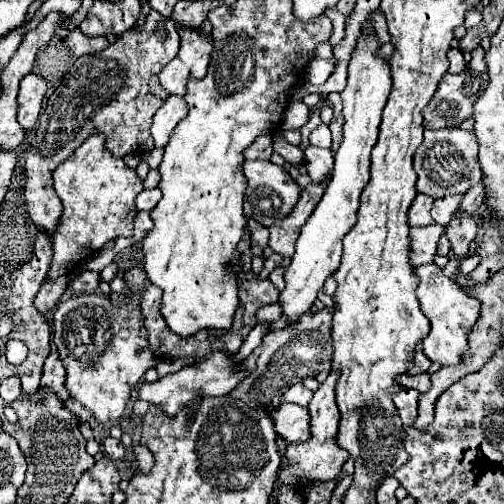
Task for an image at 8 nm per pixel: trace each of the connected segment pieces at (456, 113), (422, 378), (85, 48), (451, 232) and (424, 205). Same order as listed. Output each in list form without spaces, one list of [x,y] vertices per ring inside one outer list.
[[[464,69],[458,75],[446,73],[430,103],[422,109],[426,129],[442,129],[460,125],[472,115],[472,105],[488,85],[488,75]]]
[[[420,373],[420,375],[398,375],[398,383],[406,389],[416,389],[420,393],[426,393],[430,387],[430,375],[428,373]]]
[[[74,29],[68,35],[68,47],[76,53],[76,55],[88,55],[94,51],[102,51],[104,47],[108,47],[110,43],[104,37],[88,37],[84,35],[80,29]]]
[[[454,213],[452,221],[446,227],[446,235],[452,243],[452,251],[458,259],[468,257],[468,247],[472,243],[472,239],[478,233],[478,225],[476,219],[472,215],[462,215],[458,217],[458,213]]]
[[[422,193],[416,195],[416,199],[412,201],[412,207],[410,207],[410,211],[408,211],[408,223],[410,223],[410,227],[432,225],[432,223],[434,223],[434,219],[432,219],[432,215],[430,215],[432,203],[434,203],[432,197],[422,195]]]

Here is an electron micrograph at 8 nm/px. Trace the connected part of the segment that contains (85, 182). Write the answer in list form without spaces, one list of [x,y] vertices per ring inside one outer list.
[[[90,135],[64,163],[54,169],[54,191],[60,197],[64,211],[52,235],[54,259],[48,271],[50,279],[68,275],[86,257],[100,251],[104,243],[116,237],[132,237],[136,217],[136,195],[144,189],[136,171],[126,167],[120,157],[114,157],[104,147],[104,135]]]

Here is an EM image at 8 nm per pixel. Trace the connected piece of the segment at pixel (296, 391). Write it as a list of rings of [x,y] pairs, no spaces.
[[[296,383],[296,385],[292,385],[292,387],[284,393],[284,401],[288,401],[288,403],[296,403],[296,405],[306,407],[306,405],[310,403],[312,395],[314,395],[314,393],[312,393],[310,389],[306,389],[302,383]]]

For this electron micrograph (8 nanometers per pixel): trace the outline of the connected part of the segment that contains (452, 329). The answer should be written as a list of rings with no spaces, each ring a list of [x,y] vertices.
[[[436,263],[420,265],[414,269],[414,273],[420,277],[418,285],[420,307],[432,323],[432,331],[422,341],[422,351],[432,363],[456,365],[460,363],[462,353],[468,349],[468,333],[474,327],[476,319],[480,317],[480,301],[466,295],[450,277],[442,273],[442,269]]]

